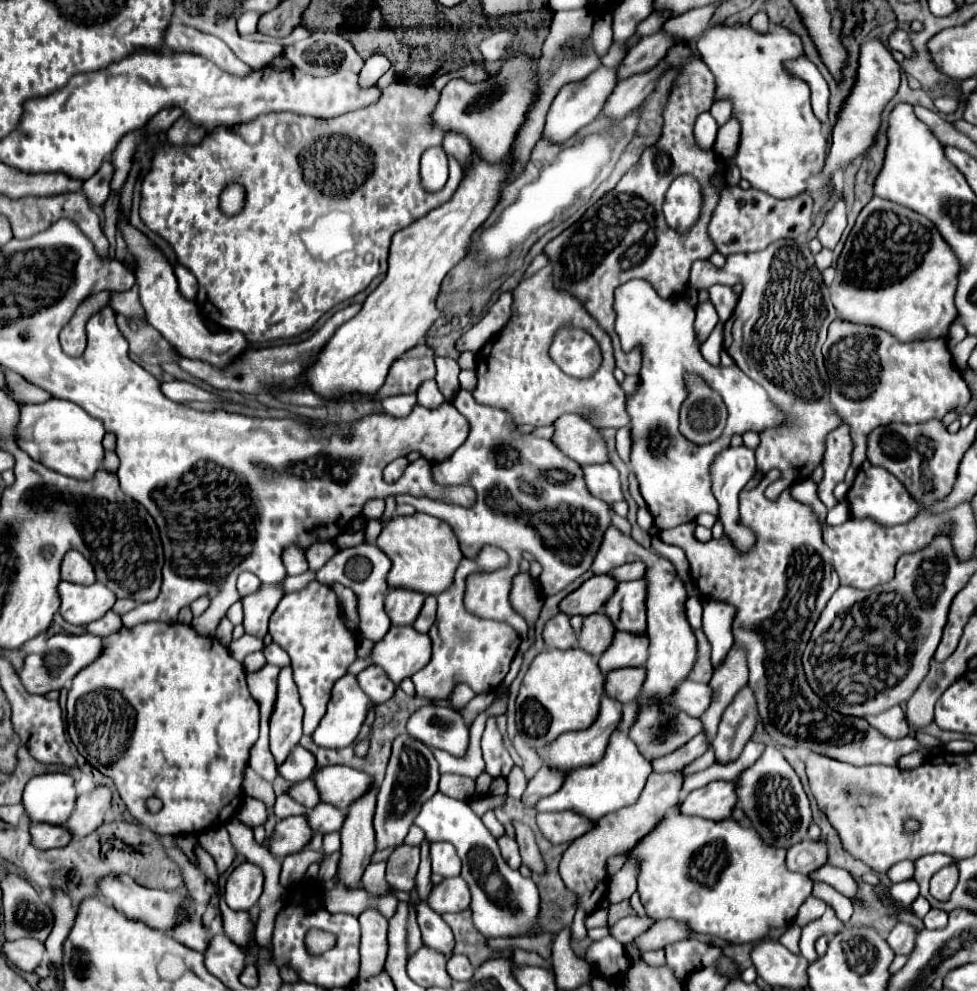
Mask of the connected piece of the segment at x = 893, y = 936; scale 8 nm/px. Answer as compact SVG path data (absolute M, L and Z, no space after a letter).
M901 921L895 925L895 929L889 933L887 943L891 945L891 949L897 955L909 955L915 947L915 937L917 937L917 929L913 925L903 925Z

